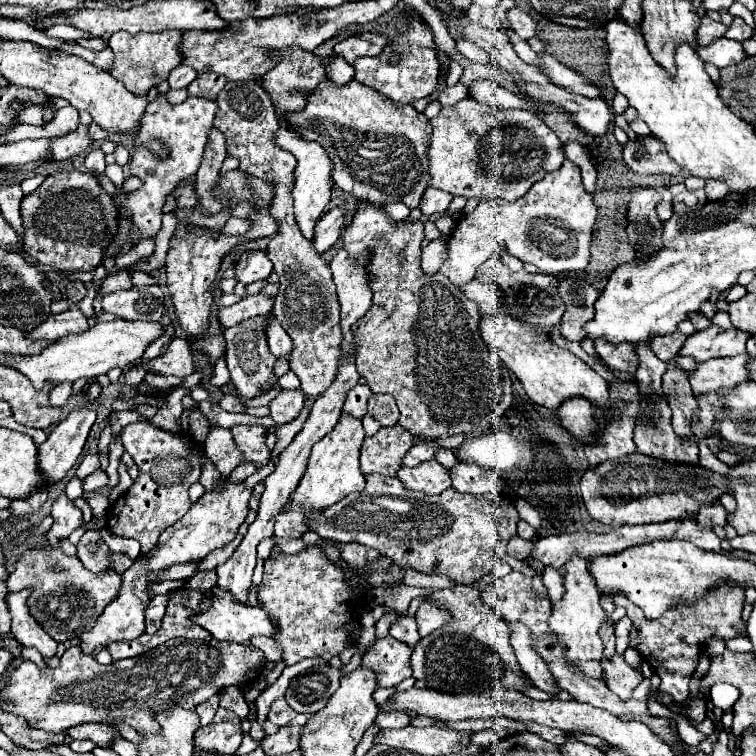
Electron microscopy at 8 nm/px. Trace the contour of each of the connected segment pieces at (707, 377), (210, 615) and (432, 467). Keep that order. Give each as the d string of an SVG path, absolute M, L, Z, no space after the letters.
M737 355L698 363L694 371L686 373L694 397L698 397L700 393L718 391L722 387L734 387L740 381L746 381L748 379L746 361L748 355Z
M220 587L212 589L212 607L208 611L196 613L192 619L198 621L200 627L208 629L210 635L218 641L244 643L256 635L276 637L280 631L268 613L260 607L252 605L236 605L232 597Z
M436 459L424 461L416 467L400 467L396 475L408 489L422 491L428 495L440 495L450 489L450 475Z

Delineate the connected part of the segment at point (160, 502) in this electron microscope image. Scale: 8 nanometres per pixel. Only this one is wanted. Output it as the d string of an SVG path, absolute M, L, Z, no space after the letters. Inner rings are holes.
M146 421L126 425L122 431L122 443L140 467L140 475L132 487L110 505L106 517L108 529L118 537L136 539L142 545L142 555L148 557L154 547L148 545L148 539L158 539L160 533L172 525L172 521L180 519L180 515L191 506L188 489L192 483L199 481L204 444L194 445L186 435L172 435Z

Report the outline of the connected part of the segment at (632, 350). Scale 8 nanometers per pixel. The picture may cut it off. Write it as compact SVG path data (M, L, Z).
M594 341L596 353L602 359L604 365L608 365L612 371L636 375L636 369L640 365L636 355L636 345L608 345L606 341Z

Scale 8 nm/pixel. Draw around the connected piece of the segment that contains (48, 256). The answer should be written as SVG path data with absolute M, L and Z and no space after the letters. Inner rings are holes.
M58 171L20 203L24 237L22 249L38 263L54 267L62 277L80 271L94 271L102 261L118 225L112 197L100 187L92 173Z

